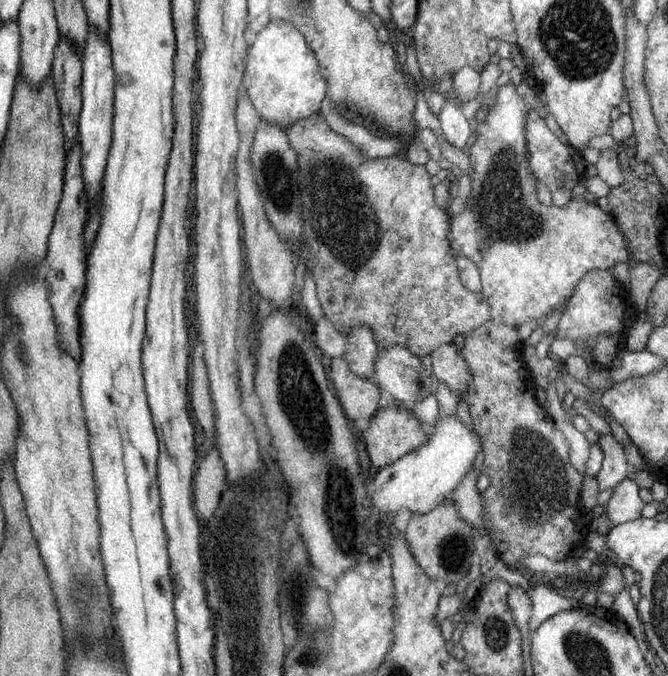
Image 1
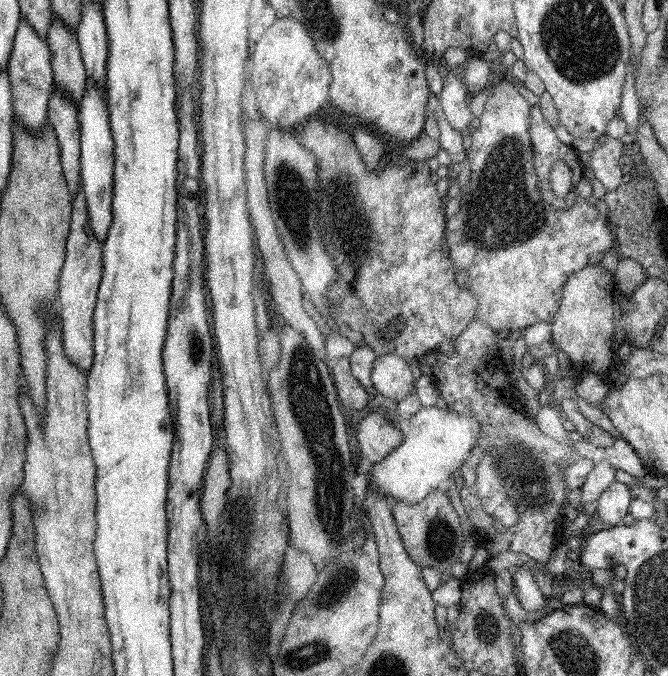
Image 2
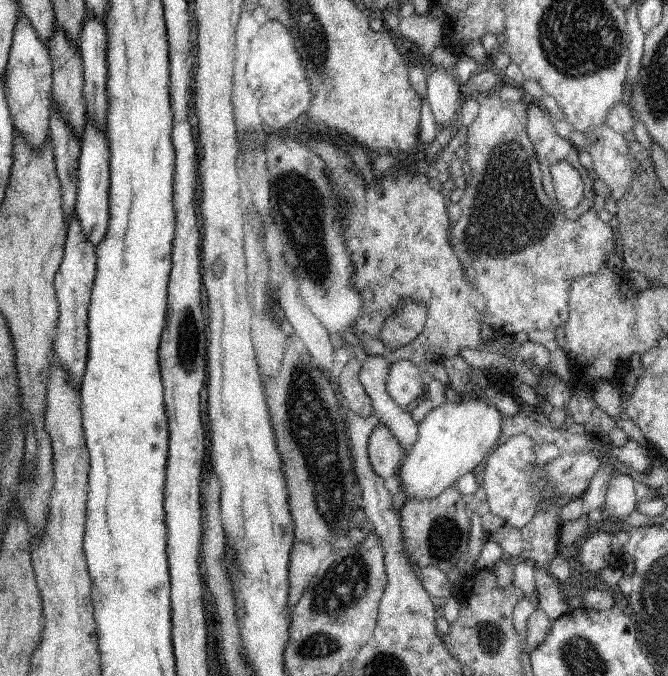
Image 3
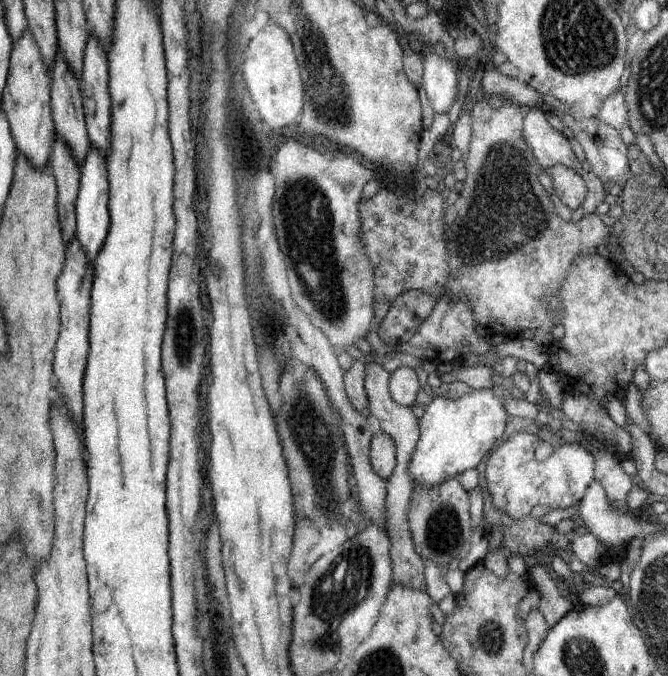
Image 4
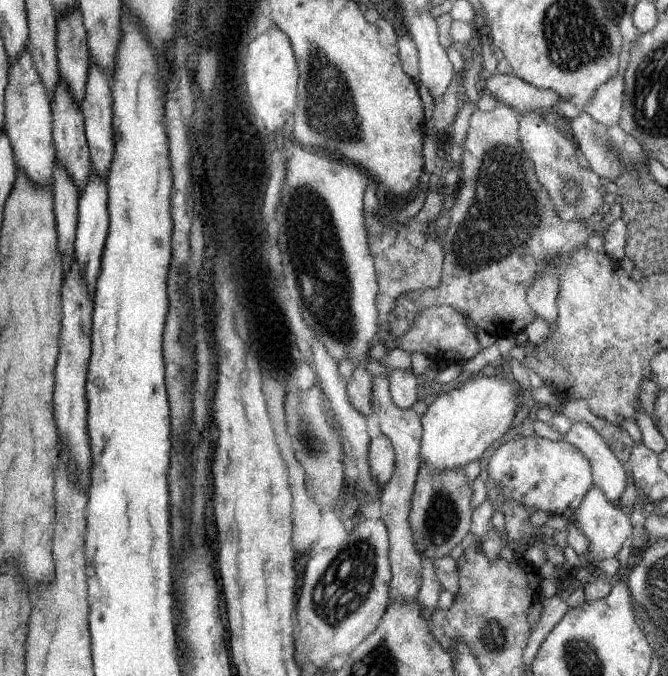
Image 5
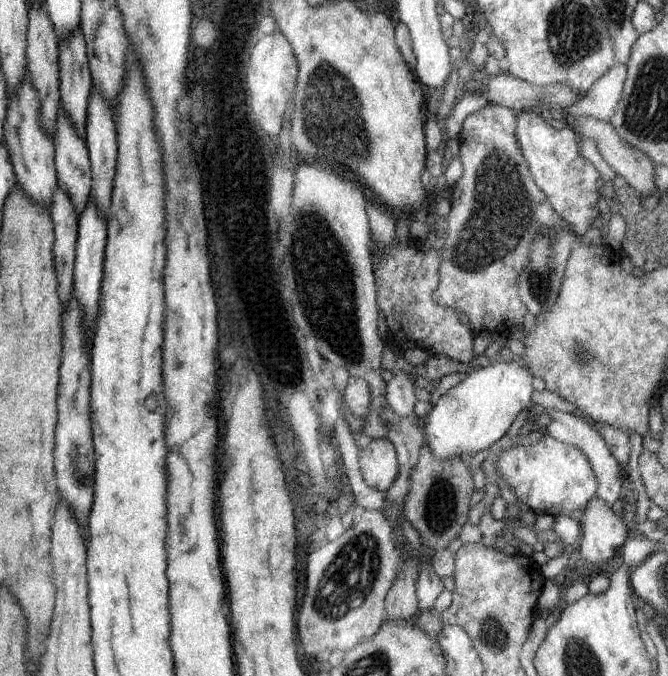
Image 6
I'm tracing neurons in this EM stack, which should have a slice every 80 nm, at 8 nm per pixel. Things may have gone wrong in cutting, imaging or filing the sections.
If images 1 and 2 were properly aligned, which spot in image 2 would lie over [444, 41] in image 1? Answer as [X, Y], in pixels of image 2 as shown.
[452, 30]

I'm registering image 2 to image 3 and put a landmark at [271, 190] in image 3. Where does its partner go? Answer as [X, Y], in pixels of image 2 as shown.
[273, 199]

